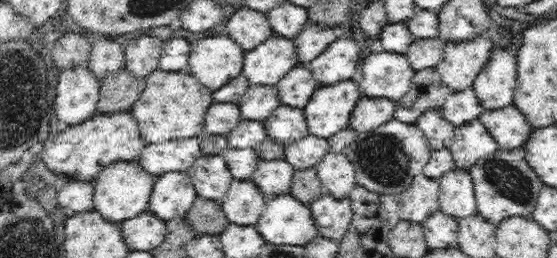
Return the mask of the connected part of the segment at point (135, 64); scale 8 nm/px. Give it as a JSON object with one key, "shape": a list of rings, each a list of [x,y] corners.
{"shape":[[[140,36],[126,46],[125,69],[136,78],[146,78],[159,69],[163,42],[158,36]]]}

